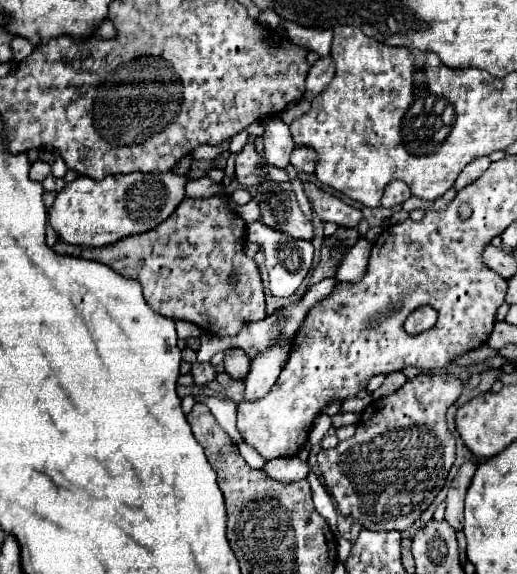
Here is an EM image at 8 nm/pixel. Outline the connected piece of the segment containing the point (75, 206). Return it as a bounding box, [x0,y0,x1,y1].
[48,171,188,247]

